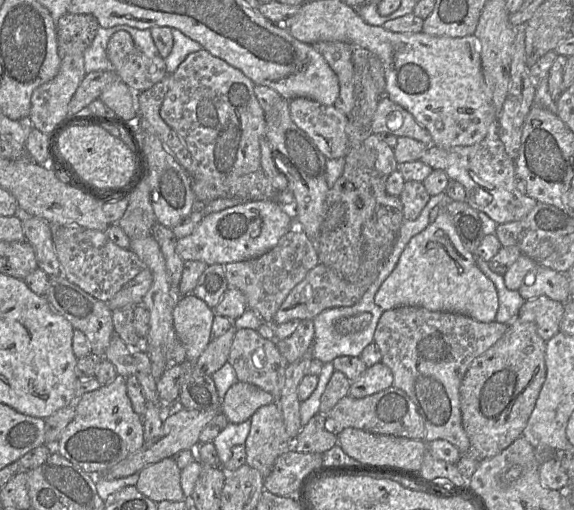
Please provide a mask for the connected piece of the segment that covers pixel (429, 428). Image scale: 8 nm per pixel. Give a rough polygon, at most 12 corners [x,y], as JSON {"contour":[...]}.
{"contour":[[422,307],[374,333],[425,442],[466,453],[460,385],[509,325]]}

